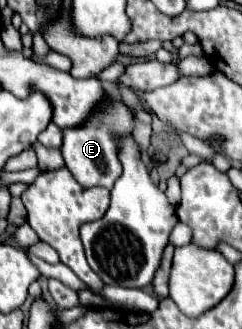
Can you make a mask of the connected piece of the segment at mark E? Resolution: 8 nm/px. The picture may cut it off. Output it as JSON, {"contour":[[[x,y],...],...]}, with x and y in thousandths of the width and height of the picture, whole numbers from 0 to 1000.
{"contour":[[[434,301],[326,386],[260,392],[252,471],[269,483],[269,508],[343,568],[409,562],[459,574],[508,520],[508,502],[492,489],[492,429],[475,422],[500,422],[508,410],[541,410],[550,392],[558,392],[558,337],[533,331],[508,307]]]}

